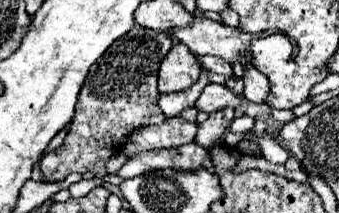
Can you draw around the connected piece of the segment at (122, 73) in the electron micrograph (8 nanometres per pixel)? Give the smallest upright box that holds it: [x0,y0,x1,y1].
[42,26,170,182]

